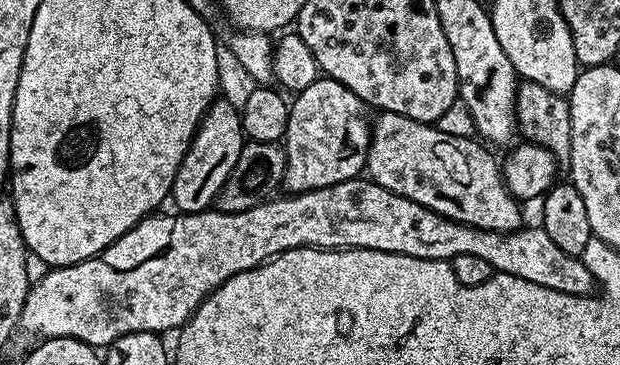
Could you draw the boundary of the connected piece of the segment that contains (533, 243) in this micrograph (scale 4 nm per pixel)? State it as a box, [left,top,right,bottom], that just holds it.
[18,177,594,349]

